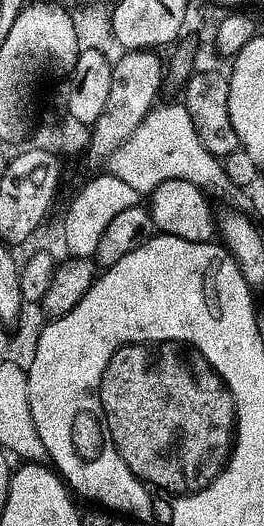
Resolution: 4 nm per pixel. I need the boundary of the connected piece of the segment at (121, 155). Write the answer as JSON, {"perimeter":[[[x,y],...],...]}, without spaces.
{"perimeter":[[[163,105],[152,109],[138,131],[111,156],[108,173],[127,183],[141,197],[151,196],[162,183],[172,180],[194,183],[216,201],[233,194],[223,162],[206,151],[187,106]]]}

